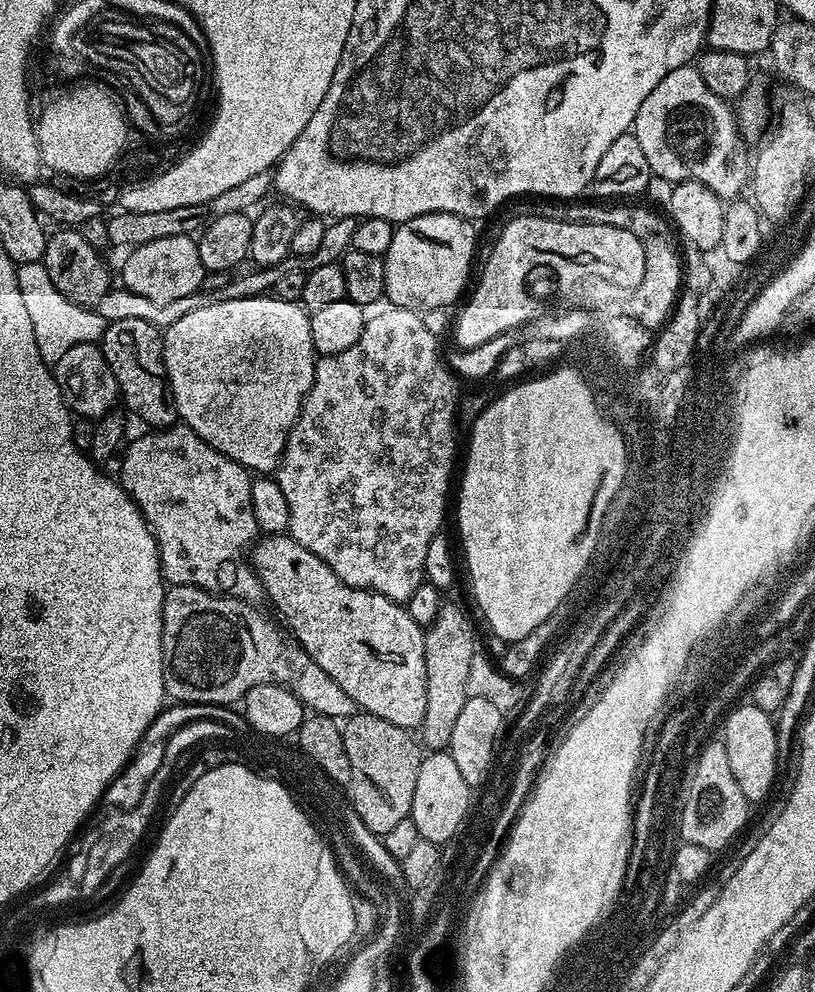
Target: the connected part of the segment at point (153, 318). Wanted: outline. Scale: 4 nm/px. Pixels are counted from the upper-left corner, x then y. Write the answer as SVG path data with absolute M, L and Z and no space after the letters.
M339 217L331 221L327 226L327 236L322 238L322 243L315 250L314 254L308 256L294 256L289 254L280 263L274 266L251 269L242 276L231 277L223 287L217 290L200 289L194 294L186 295L185 298L176 298L169 303L151 301L140 294L134 294L128 288L123 286L114 286L110 288L106 295L99 300L96 305L96 311L107 322L121 321L127 318L139 318L142 321L150 322L158 329L165 329L178 322L183 315L191 314L193 311L202 310L204 307L214 306L217 302L233 301L236 298L250 298L260 295L267 295L275 289L279 279L290 274L291 271L298 270L305 274L312 272L320 266L326 266L337 263L343 259L345 252L351 249L354 230L357 229L358 222L355 217Z

